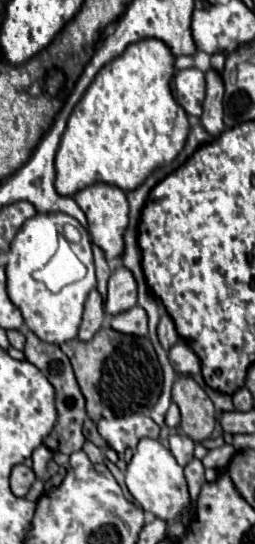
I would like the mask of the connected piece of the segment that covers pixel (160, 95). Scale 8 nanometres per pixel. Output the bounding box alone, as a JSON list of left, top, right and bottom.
[54,38,190,196]

